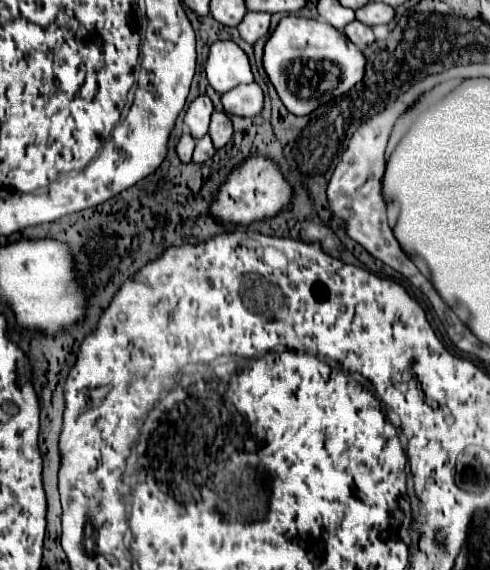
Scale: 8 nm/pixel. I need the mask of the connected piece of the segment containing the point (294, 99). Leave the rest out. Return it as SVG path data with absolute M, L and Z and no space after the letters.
M285 16L265 44L263 66L277 88L285 108L295 116L313 112L319 102L329 102L349 92L359 80L365 78L367 60L363 52L349 44L349 38L337 28L301 16Z

